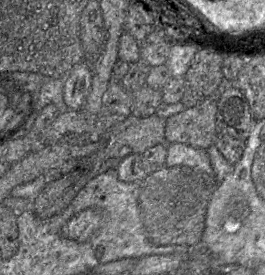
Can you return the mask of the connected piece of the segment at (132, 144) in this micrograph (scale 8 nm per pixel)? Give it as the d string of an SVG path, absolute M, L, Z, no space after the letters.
M153 114L148 117L130 115L117 120L112 126L102 129L97 135L100 146L96 152L87 157L76 158L73 169L61 178L46 184L33 200L32 211L42 220L48 220L66 209L88 182L111 169L117 169L119 164L131 154L142 155L144 151L165 142L165 118Z

